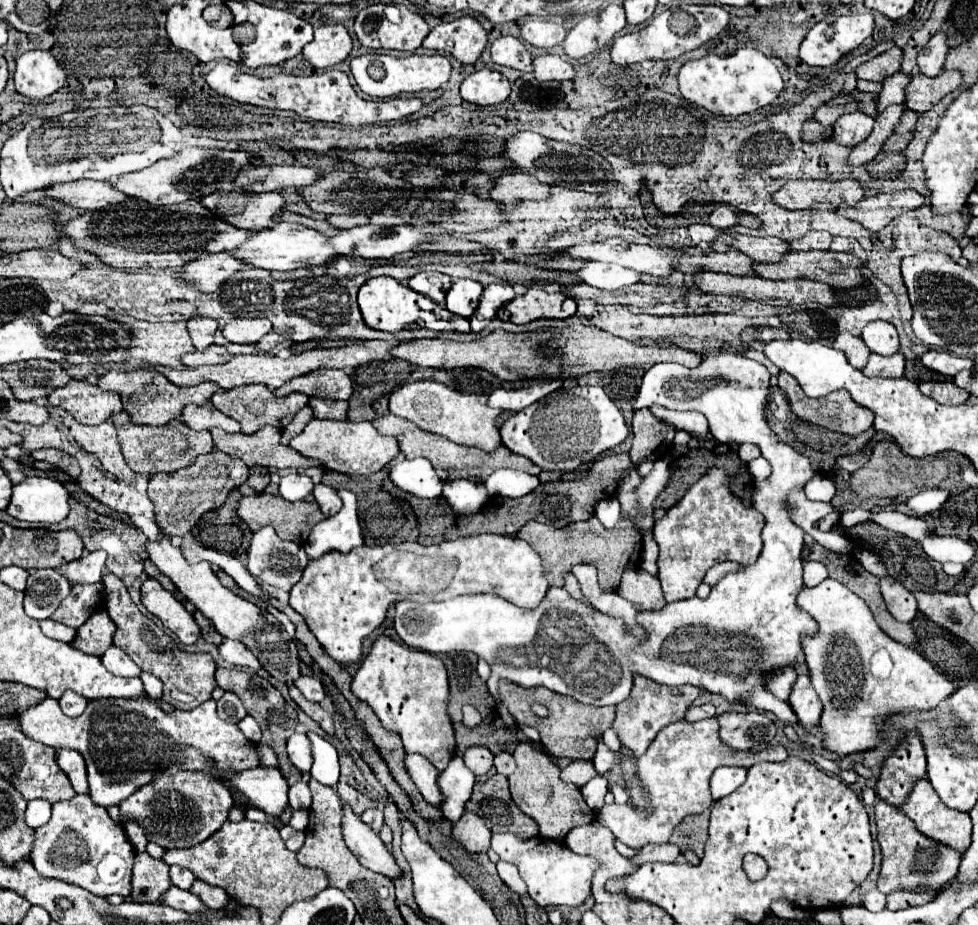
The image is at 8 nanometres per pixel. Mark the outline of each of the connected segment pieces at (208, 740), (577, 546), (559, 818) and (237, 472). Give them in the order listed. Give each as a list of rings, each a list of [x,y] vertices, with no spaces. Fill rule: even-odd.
[[[46,697],[19,715],[19,727],[27,737],[43,745],[77,749],[87,763],[89,795],[101,807],[119,805],[159,773],[203,771],[231,789],[223,773],[259,767],[255,743],[251,743],[237,725],[219,719],[213,699],[191,711],[175,709],[175,713],[163,713],[163,709],[155,705],[155,699],[149,697],[95,699],[89,701],[81,717],[71,719],[61,711],[57,701]]]
[[[597,517],[567,525],[563,529],[555,529],[551,525],[531,521],[519,531],[519,537],[525,539],[539,553],[543,561],[545,577],[551,587],[563,587],[563,575],[569,573],[573,565],[589,563],[595,565],[599,571],[599,587],[603,591],[615,591],[623,571],[635,569],[641,563],[643,543],[639,537],[639,529],[635,529],[635,525],[631,525],[631,521],[627,519],[619,519],[619,523],[613,529],[603,527]]]
[[[525,741],[517,745],[513,757],[517,761],[517,769],[513,775],[509,775],[511,797],[525,815],[537,821],[541,837],[557,839],[559,835],[569,833],[573,827],[589,825],[591,821],[597,819],[595,811],[587,807],[579,787],[559,779],[559,767],[551,761],[551,757],[543,749],[537,749],[533,743]]]
[[[219,449],[201,455],[191,467],[185,467],[181,471],[151,475],[147,495],[155,505],[155,521],[161,529],[161,535],[183,537],[185,533],[189,533],[203,513],[221,507],[227,499],[227,493],[243,485],[247,477],[249,477],[249,467],[241,459],[229,457]]]

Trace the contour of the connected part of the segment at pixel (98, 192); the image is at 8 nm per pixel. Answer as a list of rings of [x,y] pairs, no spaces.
[[[93,179],[59,183],[43,191],[47,197],[61,201],[65,205],[71,205],[75,209],[81,209],[81,211],[97,211],[97,209],[105,209],[107,205],[117,205],[129,199],[123,193],[115,191],[109,183],[93,181]]]

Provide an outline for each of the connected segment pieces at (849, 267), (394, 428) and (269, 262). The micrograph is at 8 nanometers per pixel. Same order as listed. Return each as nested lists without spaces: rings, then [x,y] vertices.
[[[789,251],[781,257],[777,263],[753,263],[755,275],[763,279],[811,279],[811,281],[821,281],[831,287],[839,289],[851,289],[857,287],[865,281],[863,273],[859,271],[863,263],[853,255],[853,253],[835,253],[835,251]]]
[[[393,413],[375,417],[373,425],[375,425],[375,429],[381,435],[393,435],[393,437],[397,437],[399,439],[399,447],[405,453],[407,459],[415,459],[415,457],[429,459],[433,463],[433,469],[437,473],[445,473],[445,481],[469,479],[473,483],[483,483],[497,469],[517,469],[517,471],[525,471],[525,473],[531,473],[531,475],[539,475],[541,473],[541,469],[537,465],[533,465],[527,457],[515,455],[505,445],[499,445],[493,453],[485,453],[485,451],[479,451],[475,447],[463,447],[463,445],[457,445],[457,443],[453,443],[449,439],[443,439],[441,435],[433,435],[433,433],[421,431],[415,423],[411,423],[407,419],[401,419],[399,415],[393,415]]]
[[[275,223],[269,229],[259,229],[253,233],[253,237],[249,237],[243,245],[239,245],[239,249],[231,251],[231,255],[239,257],[241,261],[245,261],[255,269],[267,271],[293,271],[299,267],[323,265],[337,257],[323,233],[297,223]]]

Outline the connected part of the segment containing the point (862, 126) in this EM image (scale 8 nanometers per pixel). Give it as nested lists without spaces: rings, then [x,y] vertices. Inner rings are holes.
[[[859,111],[847,113],[839,117],[837,123],[833,125],[833,141],[845,147],[855,147],[865,137],[869,137],[871,129],[873,129],[873,117]]]

